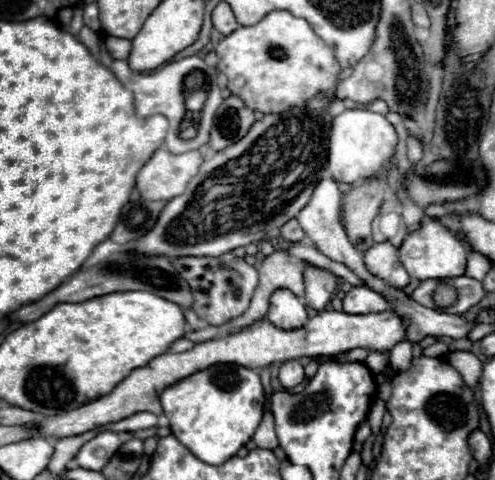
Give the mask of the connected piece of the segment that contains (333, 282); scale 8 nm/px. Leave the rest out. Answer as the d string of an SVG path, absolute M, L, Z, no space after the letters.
M310 266L306 270L306 304L318 312L324 310L330 298L334 296L338 284L340 284L340 278L336 278L328 270Z

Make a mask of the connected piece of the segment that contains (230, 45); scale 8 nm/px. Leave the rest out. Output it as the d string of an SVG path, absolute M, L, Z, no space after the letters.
M274 10L254 26L238 26L216 46L216 54L220 58L218 70L228 78L228 90L250 110L262 114L284 114L290 108L306 108L318 94L334 88L340 72L334 50L312 30L304 18L296 18L286 10Z

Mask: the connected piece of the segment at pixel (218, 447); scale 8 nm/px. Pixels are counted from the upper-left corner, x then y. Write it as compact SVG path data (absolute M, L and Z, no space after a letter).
M218 364L196 372L160 394L172 434L206 464L224 464L254 436L264 414L264 386L256 370Z

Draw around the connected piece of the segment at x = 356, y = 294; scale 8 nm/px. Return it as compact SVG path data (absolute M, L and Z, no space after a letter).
M354 286L344 296L344 312L348 314L372 314L388 310L388 300L366 286Z

